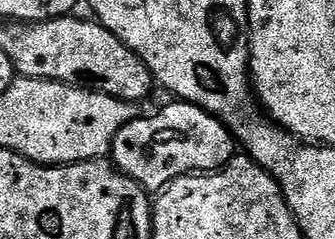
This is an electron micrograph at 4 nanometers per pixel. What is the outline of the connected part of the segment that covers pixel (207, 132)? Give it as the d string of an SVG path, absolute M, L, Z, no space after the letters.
M186 101L172 104L158 113L151 114L150 117L134 116L132 121L127 122L119 130L113 140L111 161L117 172L136 181L146 191L160 191L180 177L224 169L235 156L235 138L221 122L220 117L213 117L205 109L198 105L189 105Z

